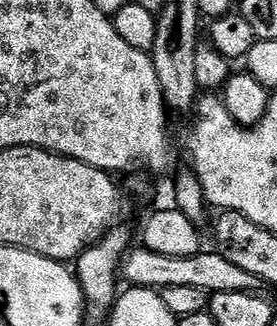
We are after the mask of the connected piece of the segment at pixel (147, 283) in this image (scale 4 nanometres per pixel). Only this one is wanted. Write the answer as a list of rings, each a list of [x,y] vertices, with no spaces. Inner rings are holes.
[[[138,246],[127,252],[122,262],[120,276],[127,285],[159,290],[168,286],[200,286],[200,290],[213,294],[215,292],[256,292],[260,288],[260,281],[256,278],[256,274],[248,274],[248,270],[242,270],[235,263],[228,262],[228,258],[224,258],[217,250],[211,250],[211,252],[203,250],[188,258],[168,258],[168,254],[156,254],[144,246]]]

